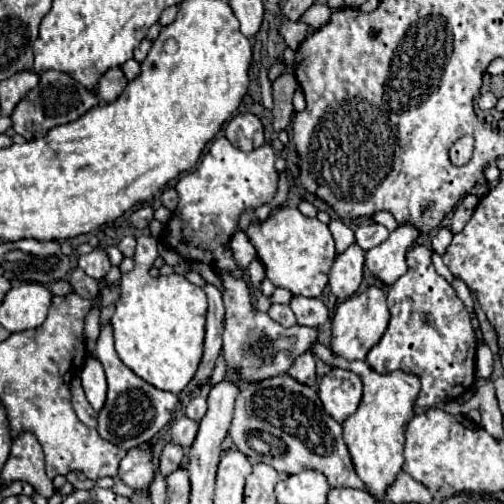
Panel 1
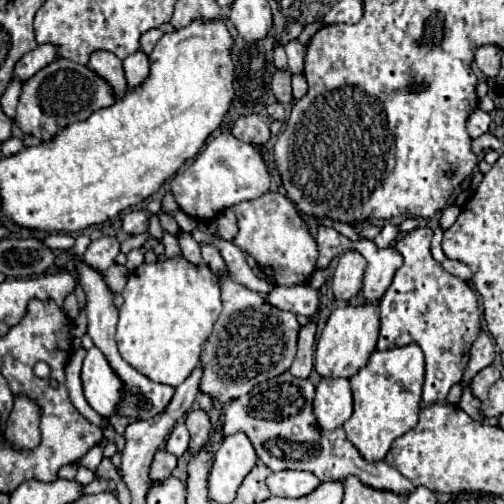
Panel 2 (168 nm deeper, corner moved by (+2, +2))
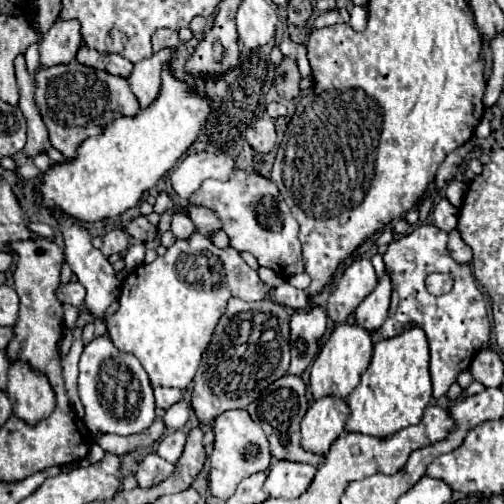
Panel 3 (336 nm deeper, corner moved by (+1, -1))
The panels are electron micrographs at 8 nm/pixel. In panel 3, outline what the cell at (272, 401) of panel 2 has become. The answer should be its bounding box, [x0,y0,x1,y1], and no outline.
[248,374,324,466]

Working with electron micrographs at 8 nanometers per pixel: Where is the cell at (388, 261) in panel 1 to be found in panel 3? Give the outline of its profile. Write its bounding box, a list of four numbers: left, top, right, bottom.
[356,274,392,330]

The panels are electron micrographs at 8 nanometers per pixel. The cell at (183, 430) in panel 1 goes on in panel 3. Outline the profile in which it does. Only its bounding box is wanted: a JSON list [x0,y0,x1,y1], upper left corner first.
[158,430,186,464]

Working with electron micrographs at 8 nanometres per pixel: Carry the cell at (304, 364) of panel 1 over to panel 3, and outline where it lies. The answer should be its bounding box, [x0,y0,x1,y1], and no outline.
[290,306,326,374]

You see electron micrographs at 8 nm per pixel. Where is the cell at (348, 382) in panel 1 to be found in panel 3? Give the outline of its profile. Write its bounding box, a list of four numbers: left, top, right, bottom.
[300,396,350,452]

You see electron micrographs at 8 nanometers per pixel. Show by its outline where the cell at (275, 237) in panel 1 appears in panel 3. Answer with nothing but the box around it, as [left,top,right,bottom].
[190,170,304,280]

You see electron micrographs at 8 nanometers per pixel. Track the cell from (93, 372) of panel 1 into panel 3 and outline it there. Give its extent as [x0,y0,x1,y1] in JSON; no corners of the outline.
[78,336,154,434]

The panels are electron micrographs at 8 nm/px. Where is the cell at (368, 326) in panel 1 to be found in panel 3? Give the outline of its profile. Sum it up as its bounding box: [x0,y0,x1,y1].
[310,322,372,398]

